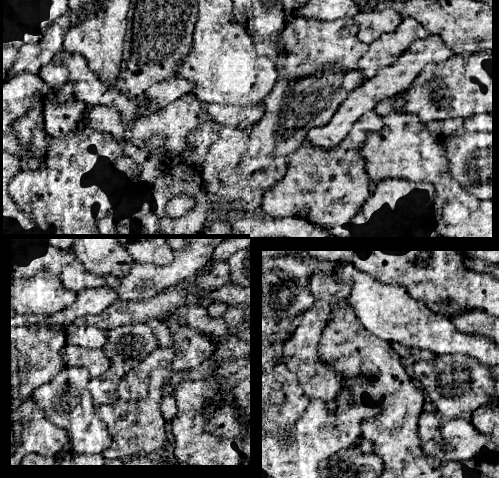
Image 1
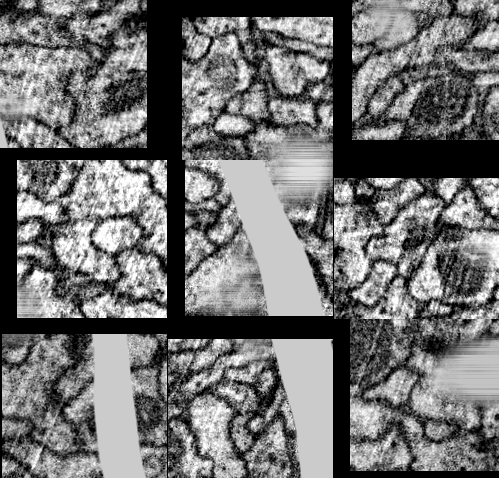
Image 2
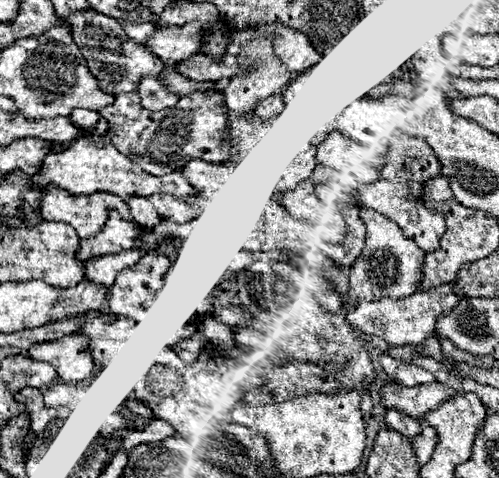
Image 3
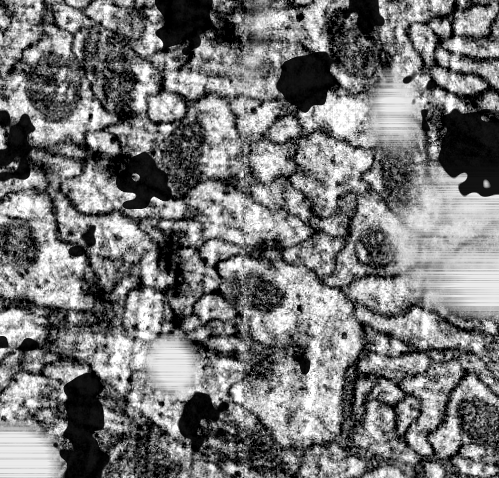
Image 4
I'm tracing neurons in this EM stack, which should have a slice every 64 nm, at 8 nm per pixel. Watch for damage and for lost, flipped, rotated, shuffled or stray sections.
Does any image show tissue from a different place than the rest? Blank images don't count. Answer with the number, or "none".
none

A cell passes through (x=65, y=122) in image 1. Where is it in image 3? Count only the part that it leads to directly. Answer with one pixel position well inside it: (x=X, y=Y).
(x=397, y=195)

